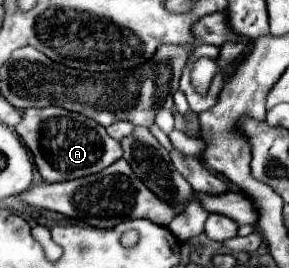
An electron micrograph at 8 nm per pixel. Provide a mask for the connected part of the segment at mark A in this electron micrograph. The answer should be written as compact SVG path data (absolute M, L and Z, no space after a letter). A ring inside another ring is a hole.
M54 105L44 109L26 109L20 125L16 127L16 133L32 151L36 169L48 183L100 173L122 157L120 143L112 139L106 129L100 127L100 123Z

